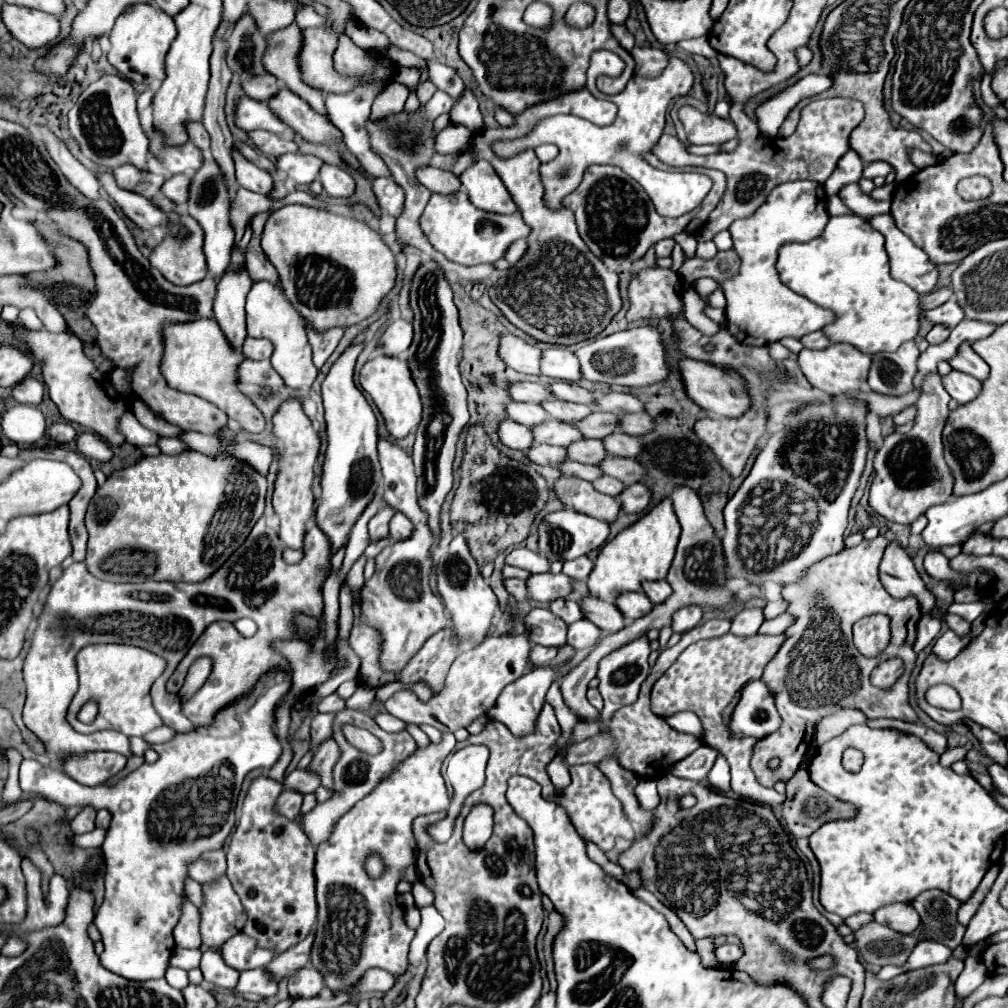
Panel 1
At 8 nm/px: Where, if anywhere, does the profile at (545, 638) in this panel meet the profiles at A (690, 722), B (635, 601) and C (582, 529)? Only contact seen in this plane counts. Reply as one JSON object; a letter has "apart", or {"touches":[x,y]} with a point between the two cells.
{"A":"apart","B":"apart","C":"apart"}

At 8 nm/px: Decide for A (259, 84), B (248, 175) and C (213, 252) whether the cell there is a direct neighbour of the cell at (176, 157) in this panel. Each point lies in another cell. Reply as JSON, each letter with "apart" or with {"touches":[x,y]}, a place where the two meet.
{"A":"apart","B":"apart","C":{"touches":[200,166]}}

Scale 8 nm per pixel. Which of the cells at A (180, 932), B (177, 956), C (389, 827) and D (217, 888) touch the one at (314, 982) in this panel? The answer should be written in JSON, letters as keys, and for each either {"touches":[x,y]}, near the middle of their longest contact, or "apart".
{"A":"apart","B":"apart","C":{"touches":[319,972]},"D":"apart"}

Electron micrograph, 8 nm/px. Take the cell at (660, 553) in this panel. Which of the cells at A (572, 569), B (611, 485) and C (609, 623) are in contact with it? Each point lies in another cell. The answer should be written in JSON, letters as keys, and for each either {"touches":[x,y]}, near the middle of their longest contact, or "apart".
{"A":{"touches":[591,571]},"B":"apart","C":{"touches":[600,598]}}

